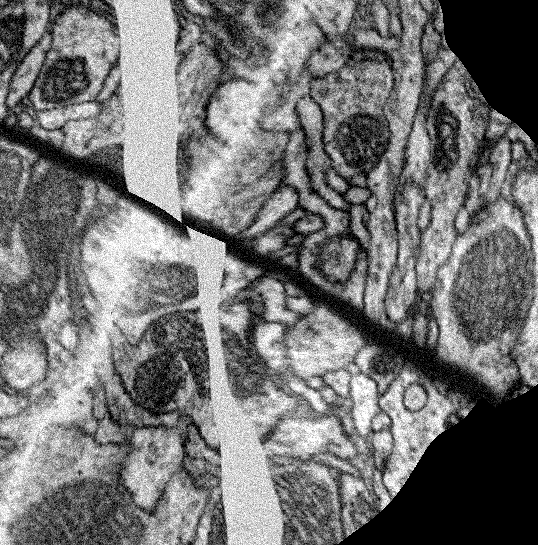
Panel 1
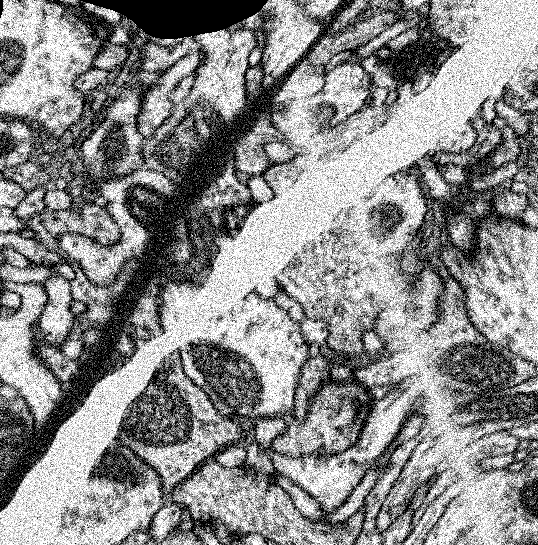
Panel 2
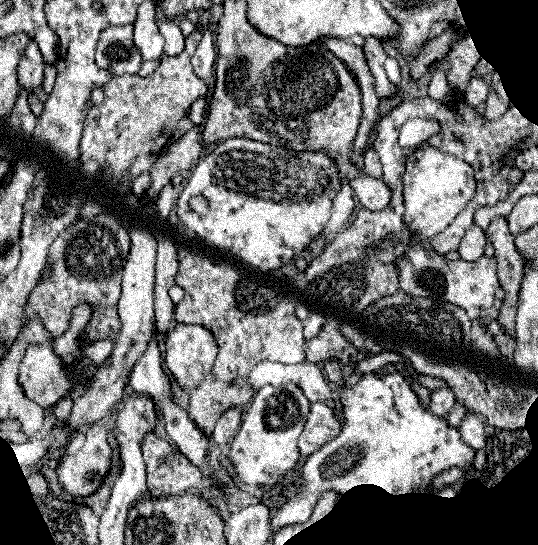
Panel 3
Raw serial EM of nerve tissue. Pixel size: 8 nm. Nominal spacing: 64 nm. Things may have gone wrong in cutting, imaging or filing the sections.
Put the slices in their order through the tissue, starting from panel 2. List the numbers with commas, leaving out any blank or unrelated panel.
2, 3, 1

